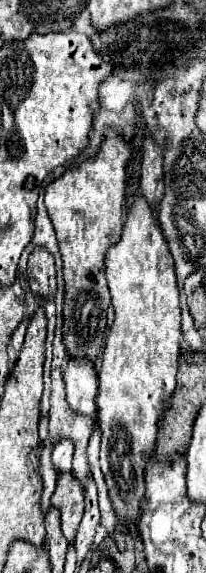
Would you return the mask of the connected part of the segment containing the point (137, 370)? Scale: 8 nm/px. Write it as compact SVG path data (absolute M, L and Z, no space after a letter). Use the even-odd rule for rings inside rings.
M138 195L130 213L124 221L120 241L110 249L106 257L106 279L112 295L112 307L116 311L116 319L110 327L106 347L102 353L102 367L98 373L100 389L98 389L98 421L102 429L102 449L100 449L100 467L108 485L108 495L112 507L116 511L118 523L116 531L134 529L142 517L142 501L144 501L144 475L146 463L156 451L156 437L160 431L160 421L170 407L170 399L176 389L176 369L180 363L180 301L178 287L174 275L174 259L168 251L166 241L158 229L158 221L154 219L152 209Z

